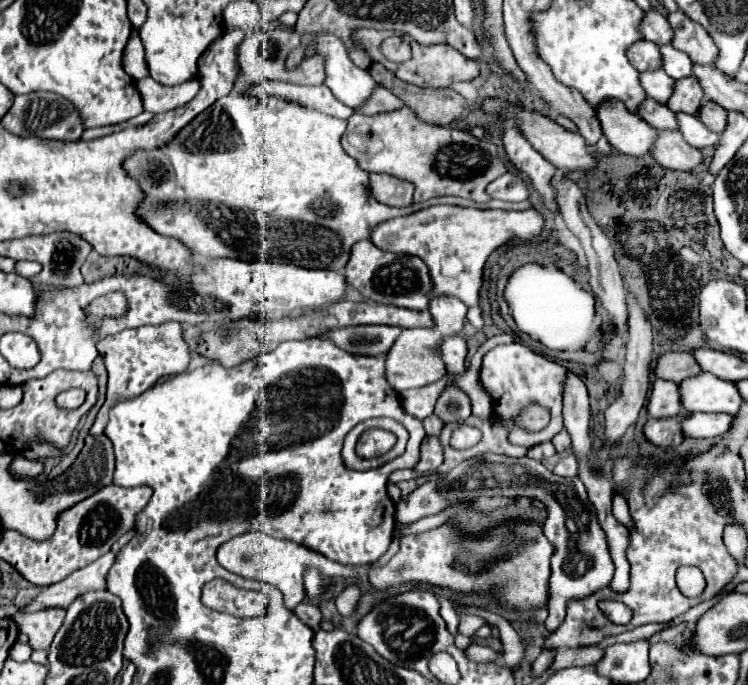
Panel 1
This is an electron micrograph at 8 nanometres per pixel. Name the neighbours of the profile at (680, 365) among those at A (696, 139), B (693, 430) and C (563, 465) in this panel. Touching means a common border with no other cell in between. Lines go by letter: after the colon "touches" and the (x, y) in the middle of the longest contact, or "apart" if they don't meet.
A: apart
B: apart
C: apart

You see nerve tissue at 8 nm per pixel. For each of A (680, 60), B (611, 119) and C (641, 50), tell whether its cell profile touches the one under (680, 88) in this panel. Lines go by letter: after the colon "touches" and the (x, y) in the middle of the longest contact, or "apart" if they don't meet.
A: touches (683, 77)
B: apart
C: apart

